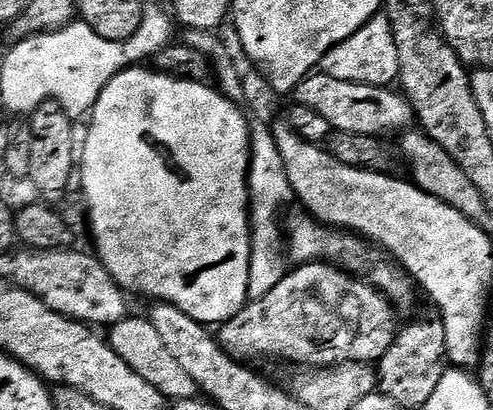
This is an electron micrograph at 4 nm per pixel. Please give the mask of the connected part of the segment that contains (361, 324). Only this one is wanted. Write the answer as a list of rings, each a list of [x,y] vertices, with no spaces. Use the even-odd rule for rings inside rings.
[[[304,262],[288,269],[287,275],[266,296],[248,301],[228,322],[217,330],[218,345],[231,358],[243,364],[255,364],[258,358],[280,358],[283,362],[296,362],[299,368],[326,368],[344,366],[350,362],[378,364],[381,356],[389,352],[397,333],[392,303],[374,286],[363,282],[354,273],[330,262]]]

